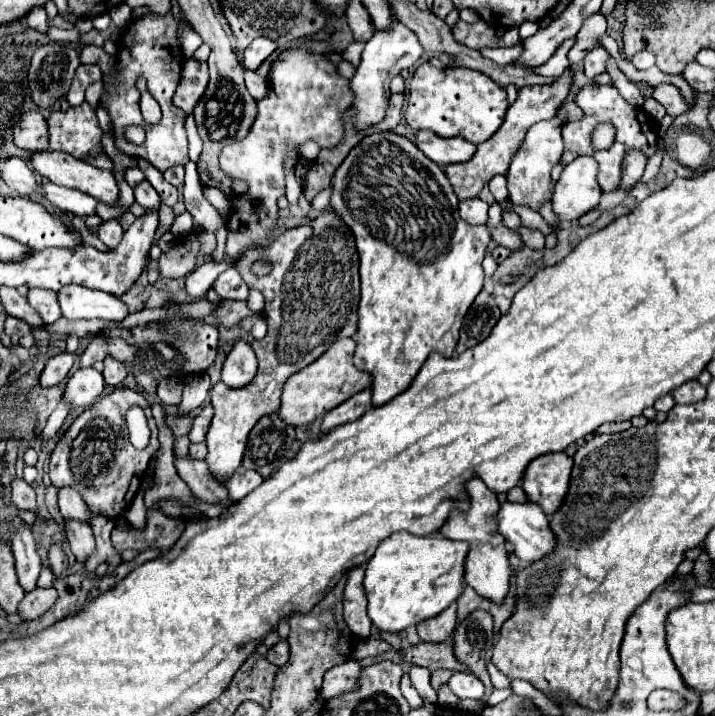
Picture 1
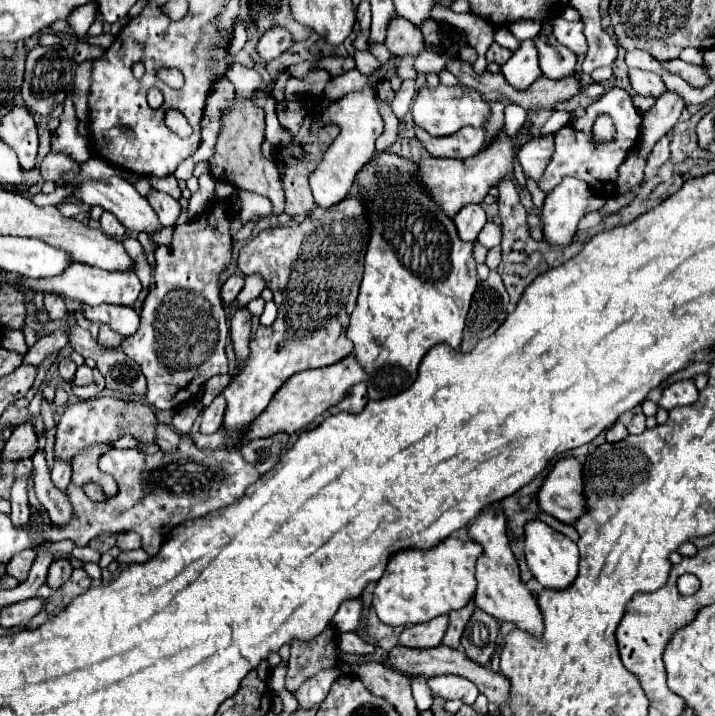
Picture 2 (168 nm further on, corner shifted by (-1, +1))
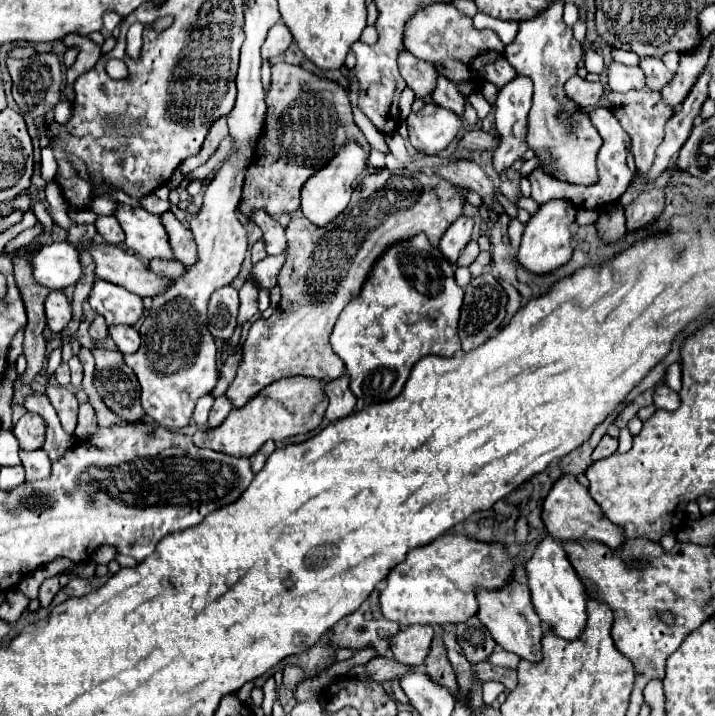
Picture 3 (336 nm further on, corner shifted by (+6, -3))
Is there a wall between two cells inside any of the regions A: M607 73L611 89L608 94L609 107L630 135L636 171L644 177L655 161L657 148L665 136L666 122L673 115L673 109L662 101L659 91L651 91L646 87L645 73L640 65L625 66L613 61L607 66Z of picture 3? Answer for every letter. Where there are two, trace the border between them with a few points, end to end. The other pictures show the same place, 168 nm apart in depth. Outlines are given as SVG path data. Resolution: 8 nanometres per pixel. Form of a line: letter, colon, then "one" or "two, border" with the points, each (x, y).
A: two, border (645, 87), (642, 89), (631, 89), (627, 92), (611, 91)

